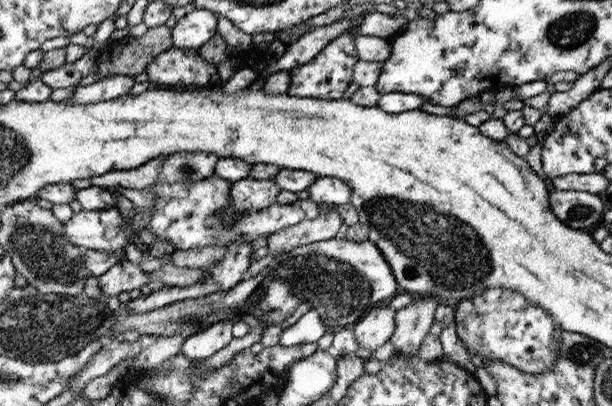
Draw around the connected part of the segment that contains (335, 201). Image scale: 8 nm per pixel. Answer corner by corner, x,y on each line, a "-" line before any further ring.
328,176
316,178
306,189
308,199
317,205
347,205
350,200
350,188
340,180

